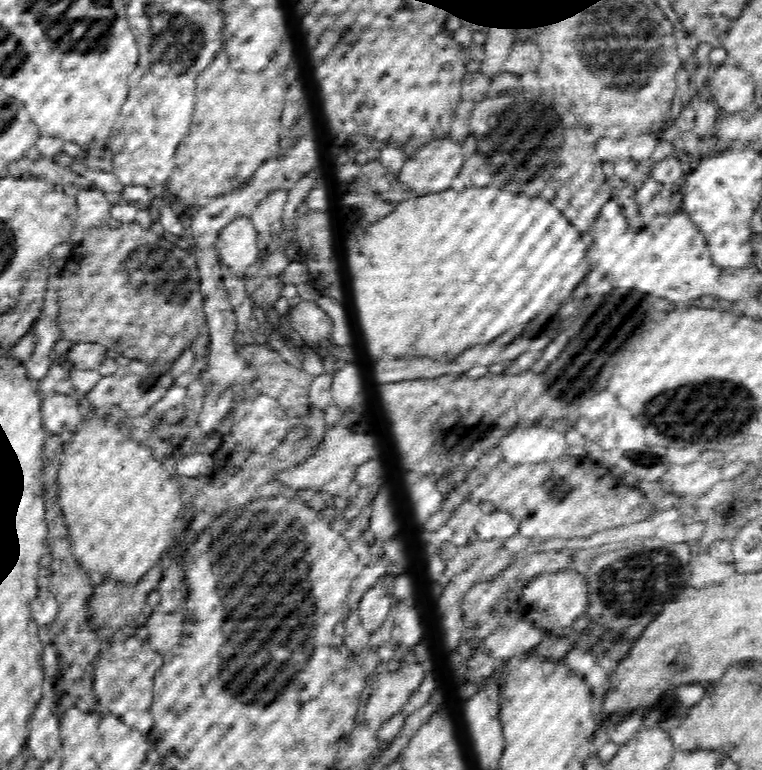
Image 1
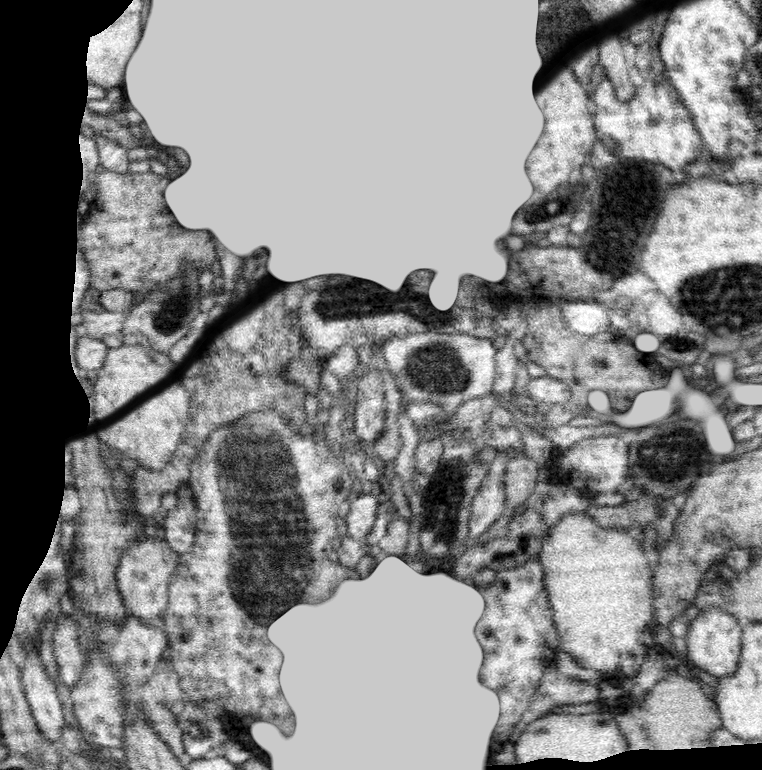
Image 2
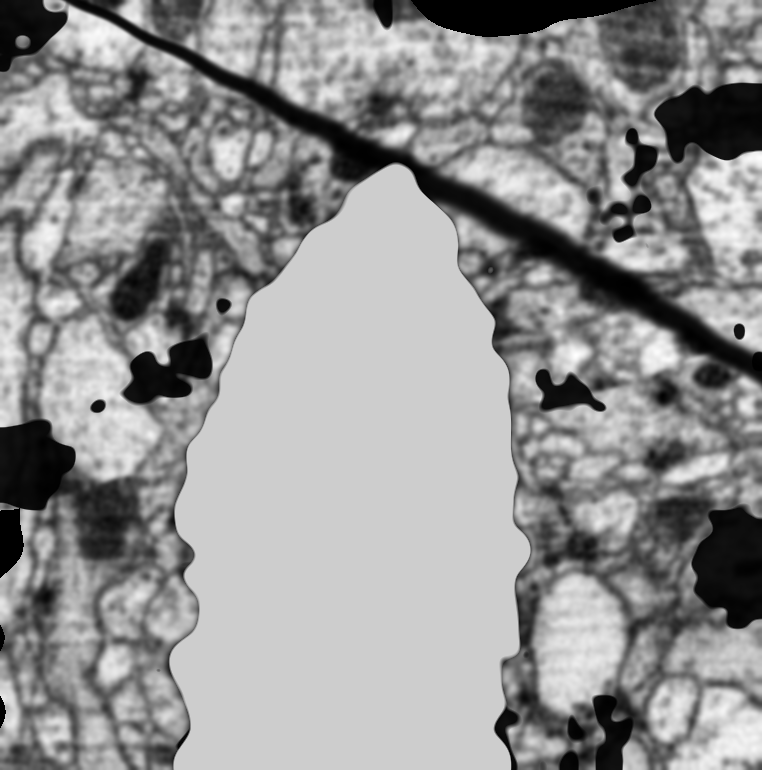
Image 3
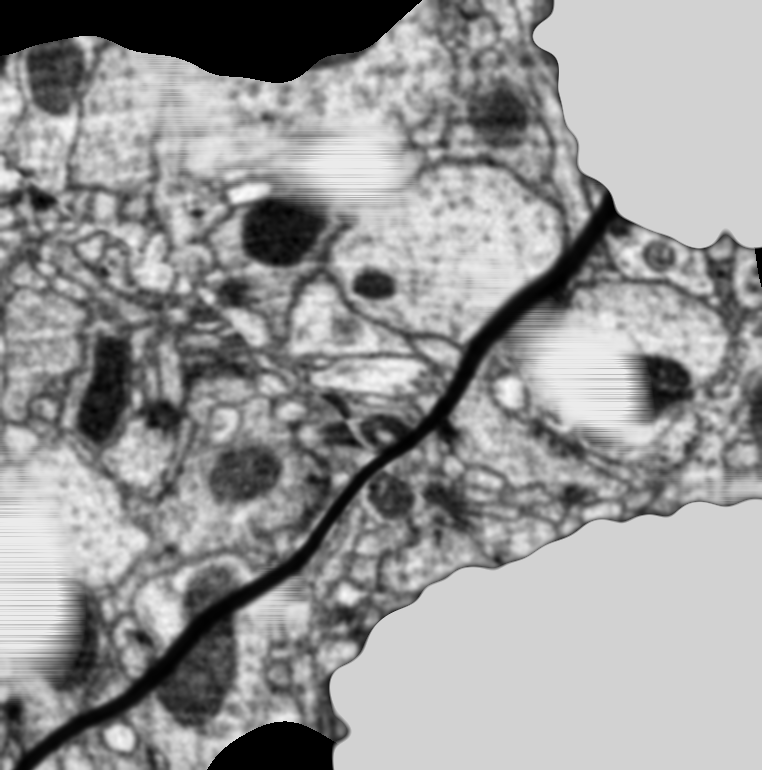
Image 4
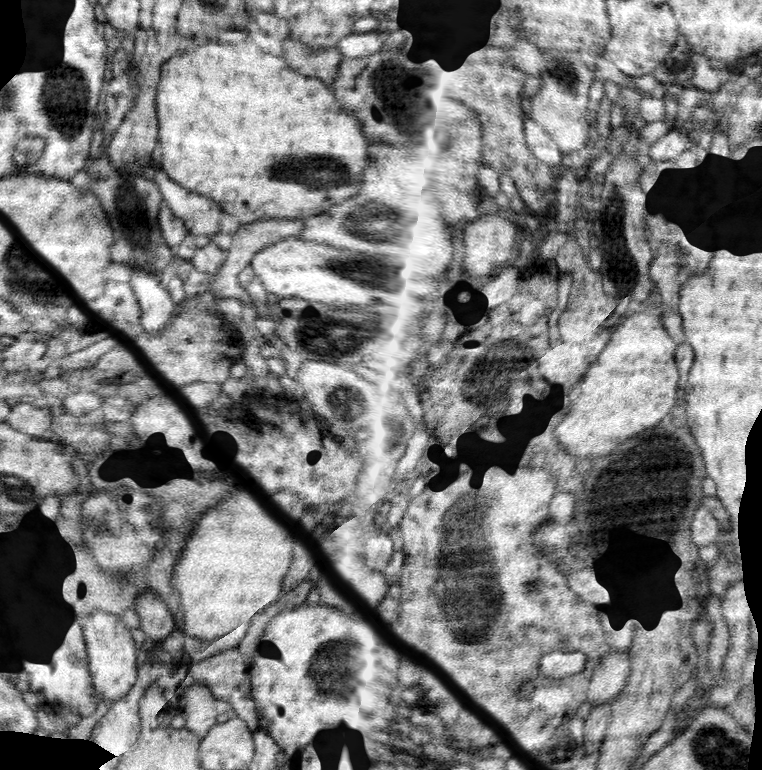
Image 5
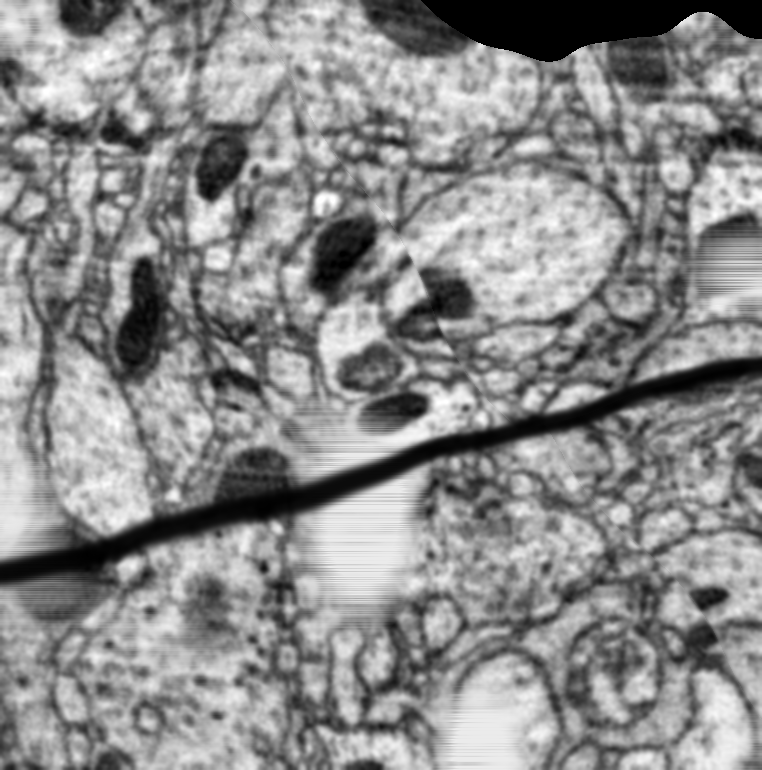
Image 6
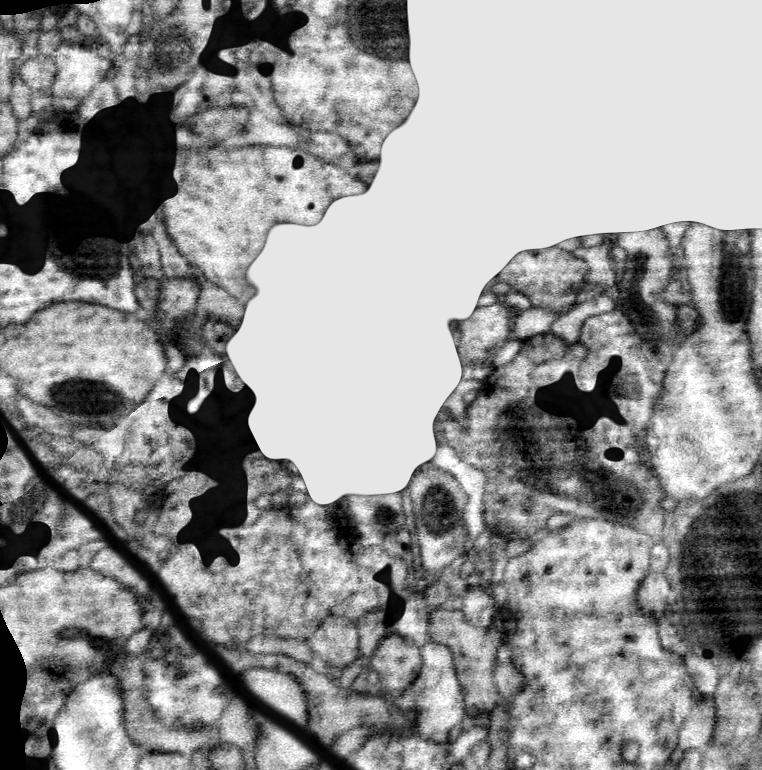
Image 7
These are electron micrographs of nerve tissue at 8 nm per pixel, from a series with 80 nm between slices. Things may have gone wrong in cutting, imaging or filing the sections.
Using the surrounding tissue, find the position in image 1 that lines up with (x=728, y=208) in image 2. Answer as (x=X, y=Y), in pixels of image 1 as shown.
(x=716, y=327)

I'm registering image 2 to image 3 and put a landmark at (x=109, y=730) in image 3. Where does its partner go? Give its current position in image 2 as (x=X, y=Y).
(x=145, y=703)

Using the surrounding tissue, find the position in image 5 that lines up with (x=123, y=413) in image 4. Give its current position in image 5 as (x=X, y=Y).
(x=606, y=291)

